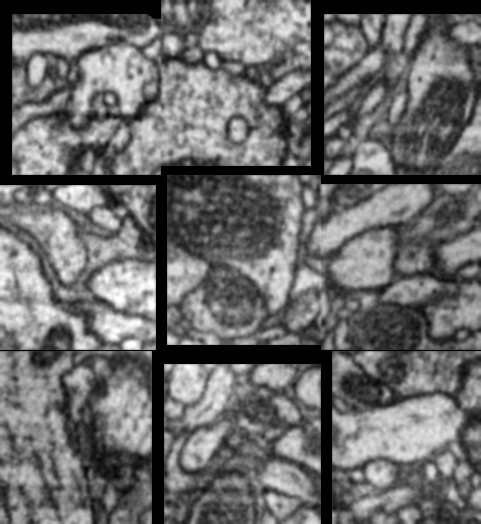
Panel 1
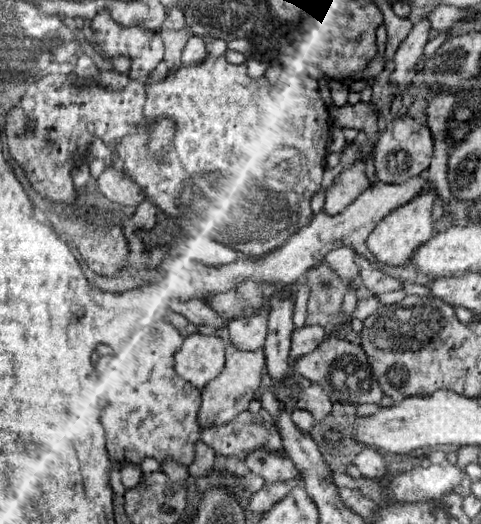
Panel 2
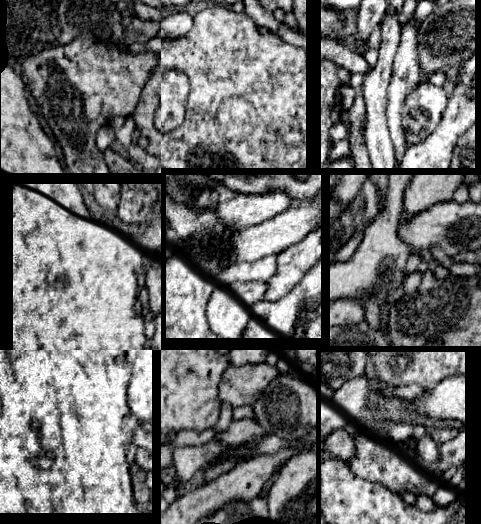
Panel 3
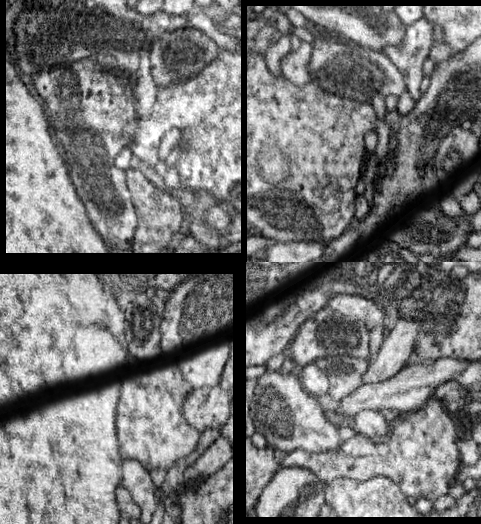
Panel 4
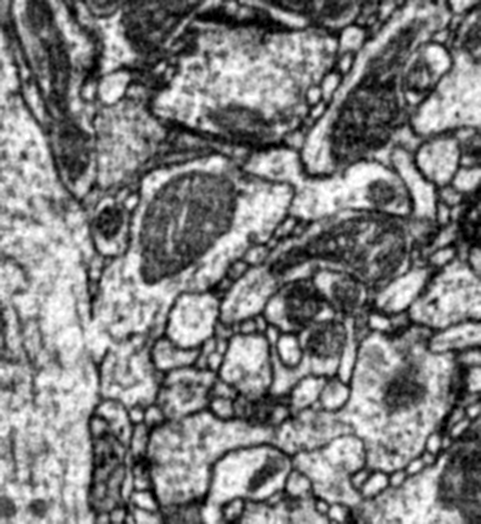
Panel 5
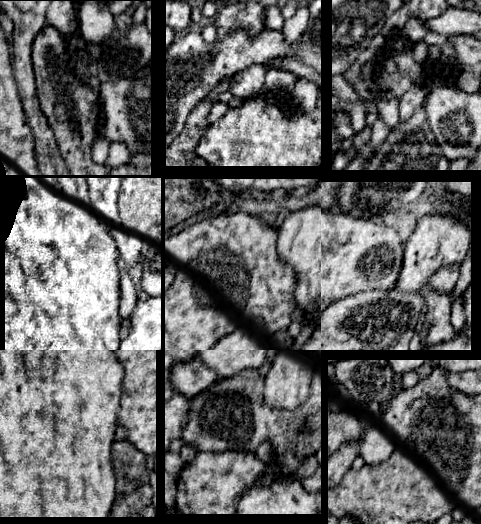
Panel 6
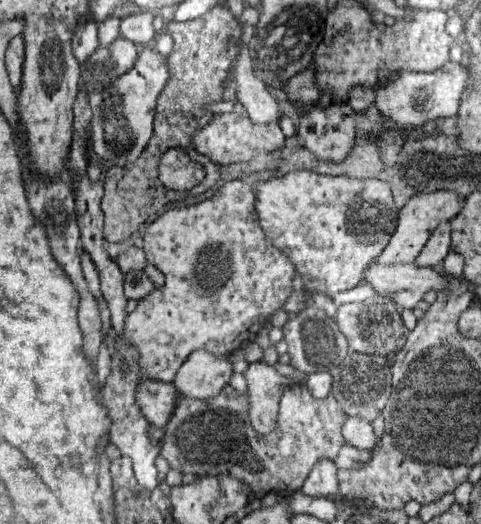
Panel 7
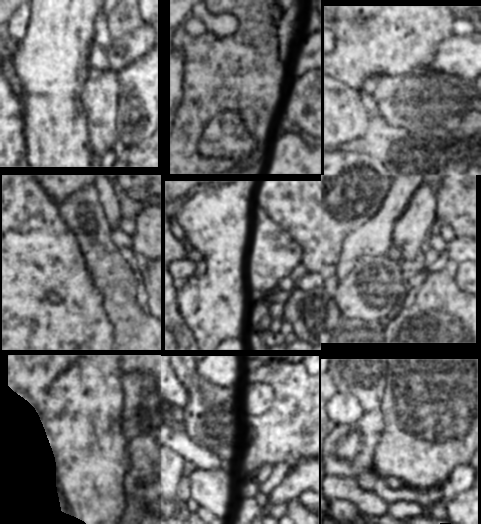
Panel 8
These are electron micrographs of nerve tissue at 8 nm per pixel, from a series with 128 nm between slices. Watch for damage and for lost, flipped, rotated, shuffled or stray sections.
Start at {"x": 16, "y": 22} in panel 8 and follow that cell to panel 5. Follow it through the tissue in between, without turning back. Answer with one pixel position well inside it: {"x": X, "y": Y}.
{"x": 61, "y": 55}

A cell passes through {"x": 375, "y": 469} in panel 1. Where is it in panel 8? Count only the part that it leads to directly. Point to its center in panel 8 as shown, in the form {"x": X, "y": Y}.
{"x": 344, "y": 408}

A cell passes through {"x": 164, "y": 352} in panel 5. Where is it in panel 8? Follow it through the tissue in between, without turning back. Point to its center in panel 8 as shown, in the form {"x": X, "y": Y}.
{"x": 142, "y": 341}

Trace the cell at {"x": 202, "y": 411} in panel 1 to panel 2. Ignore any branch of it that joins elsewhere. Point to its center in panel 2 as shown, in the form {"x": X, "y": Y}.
{"x": 250, "y": 334}

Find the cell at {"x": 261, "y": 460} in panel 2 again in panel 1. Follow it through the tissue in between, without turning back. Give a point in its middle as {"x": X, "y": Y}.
{"x": 282, "y": 506}

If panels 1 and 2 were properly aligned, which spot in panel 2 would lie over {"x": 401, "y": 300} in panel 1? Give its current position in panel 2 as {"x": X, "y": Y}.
{"x": 419, "y": 287}

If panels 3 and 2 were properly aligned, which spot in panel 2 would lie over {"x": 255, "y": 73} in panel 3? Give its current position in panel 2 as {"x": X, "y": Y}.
{"x": 254, "y": 117}

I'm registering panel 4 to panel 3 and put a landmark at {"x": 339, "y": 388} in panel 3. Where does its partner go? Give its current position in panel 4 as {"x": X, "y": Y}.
{"x": 362, "y": 364}

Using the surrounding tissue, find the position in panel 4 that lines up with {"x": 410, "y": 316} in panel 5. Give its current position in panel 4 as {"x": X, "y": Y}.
{"x": 436, "y": 344}

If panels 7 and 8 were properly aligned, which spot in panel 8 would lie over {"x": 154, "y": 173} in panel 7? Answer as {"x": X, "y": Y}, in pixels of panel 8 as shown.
{"x": 190, "y": 147}

